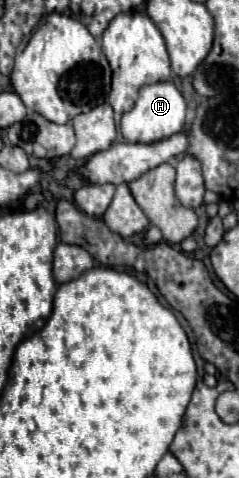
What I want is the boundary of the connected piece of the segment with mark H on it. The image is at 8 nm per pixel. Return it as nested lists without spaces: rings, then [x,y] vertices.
[[[160,82],[160,84],[150,84],[140,90],[140,96],[136,100],[136,106],[126,112],[120,120],[120,132],[126,142],[134,144],[154,144],[160,140],[166,140],[184,128],[184,118],[186,118],[186,102],[178,88],[172,82]]]

